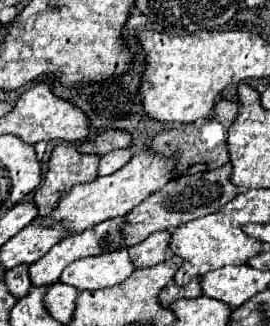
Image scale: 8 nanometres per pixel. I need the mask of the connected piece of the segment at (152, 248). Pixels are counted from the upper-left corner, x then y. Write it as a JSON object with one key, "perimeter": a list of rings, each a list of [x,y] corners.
{"perimeter":[[[155,232],[141,244],[127,248],[135,268],[147,268],[163,262],[169,252],[169,232]]]}

